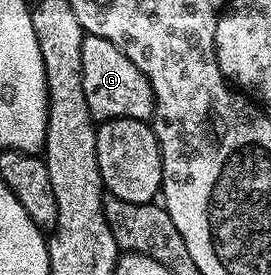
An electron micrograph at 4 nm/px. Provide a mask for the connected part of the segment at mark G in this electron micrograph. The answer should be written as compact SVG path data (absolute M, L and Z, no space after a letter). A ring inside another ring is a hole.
M89 34L82 38L84 62L84 98L88 98L88 110L95 121L101 122L131 116L149 121L154 115L155 93L150 79L122 52L118 45L99 36Z

